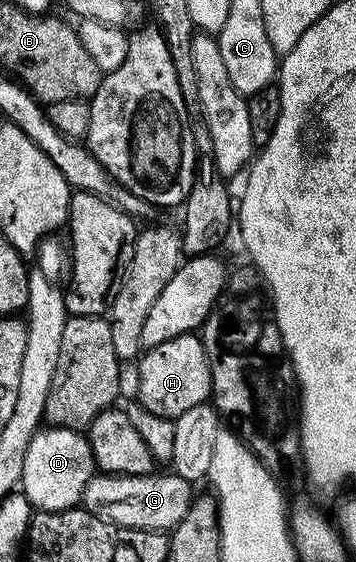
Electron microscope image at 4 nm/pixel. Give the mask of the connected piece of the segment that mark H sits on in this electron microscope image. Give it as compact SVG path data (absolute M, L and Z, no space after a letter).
M197 335L177 336L168 342L160 342L160 346L147 348L141 353L137 364L136 400L146 410L152 410L152 414L175 421L180 414L184 414L184 410L192 410L192 406L200 406L211 399L210 358L206 345Z

